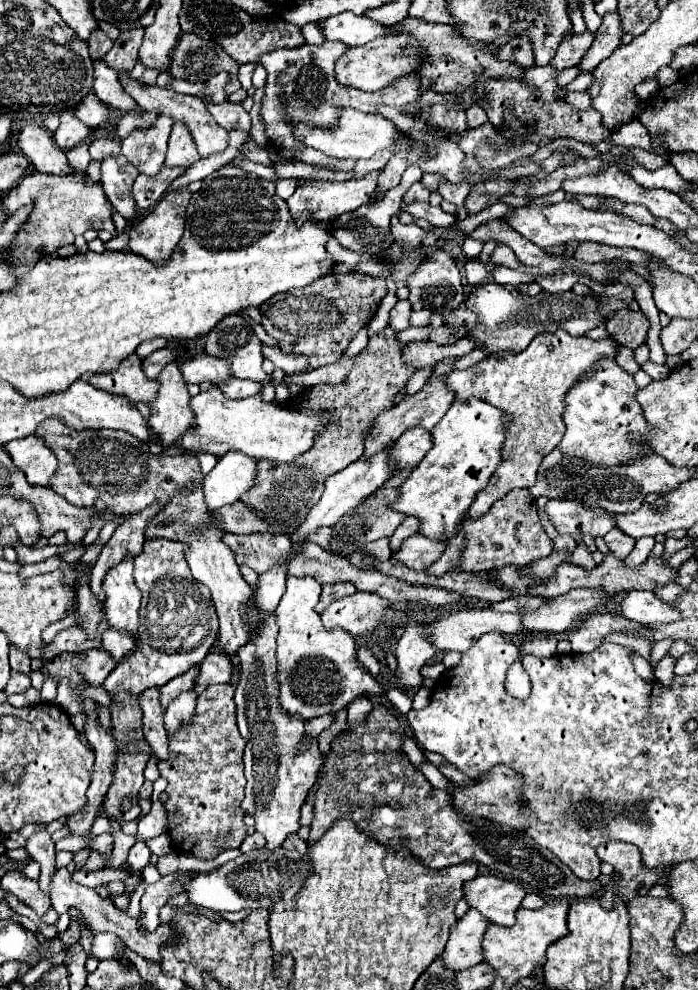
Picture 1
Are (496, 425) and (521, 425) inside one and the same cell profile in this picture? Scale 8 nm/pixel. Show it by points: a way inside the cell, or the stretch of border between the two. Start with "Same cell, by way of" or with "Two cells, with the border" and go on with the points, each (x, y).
Two cells, with the border (483, 401), (489, 402), (491, 405), (500, 408), (502, 412), (506, 411), (506, 414), (512, 415), (512, 423), (509, 424), (502, 453)

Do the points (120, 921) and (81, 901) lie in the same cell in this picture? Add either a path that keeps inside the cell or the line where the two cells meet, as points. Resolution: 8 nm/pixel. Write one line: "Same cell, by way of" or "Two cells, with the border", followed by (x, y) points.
Same cell, by way of (86, 901)

